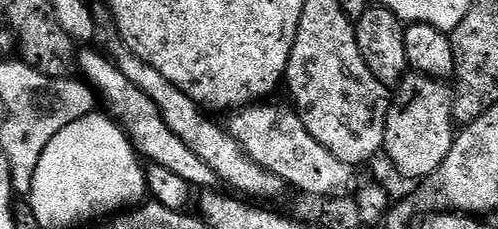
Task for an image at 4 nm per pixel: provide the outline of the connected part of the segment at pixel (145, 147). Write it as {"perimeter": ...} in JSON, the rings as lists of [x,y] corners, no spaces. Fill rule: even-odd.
{"perimeter":[[[83,48],[78,51],[78,73],[95,91],[102,109],[123,127],[123,131],[127,133],[127,137],[130,138],[131,145],[135,147],[140,159],[146,160],[152,166],[169,168],[169,172],[181,176],[181,180],[190,182],[192,187],[214,187],[217,177],[213,168],[209,164],[205,164],[205,160],[201,160],[201,156],[197,156],[197,152],[193,152],[189,148],[189,144],[185,144],[169,128],[169,124],[165,124],[163,114],[157,108],[157,104],[144,90],[138,90],[129,80],[129,76],[125,76],[125,72],[121,72],[121,68],[117,68],[106,53],[98,54],[97,51],[89,49],[93,48]]]}

